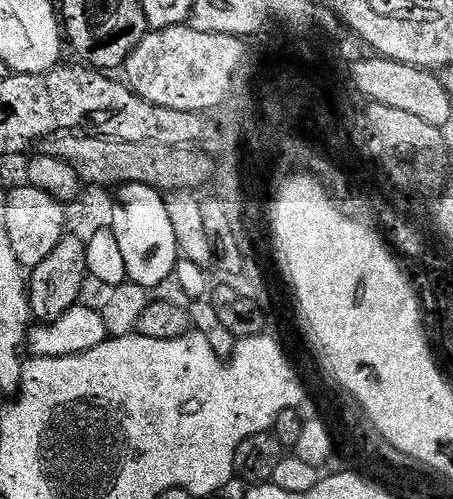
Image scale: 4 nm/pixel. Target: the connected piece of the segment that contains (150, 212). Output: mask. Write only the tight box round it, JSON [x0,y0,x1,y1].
[111,185,178,291]

